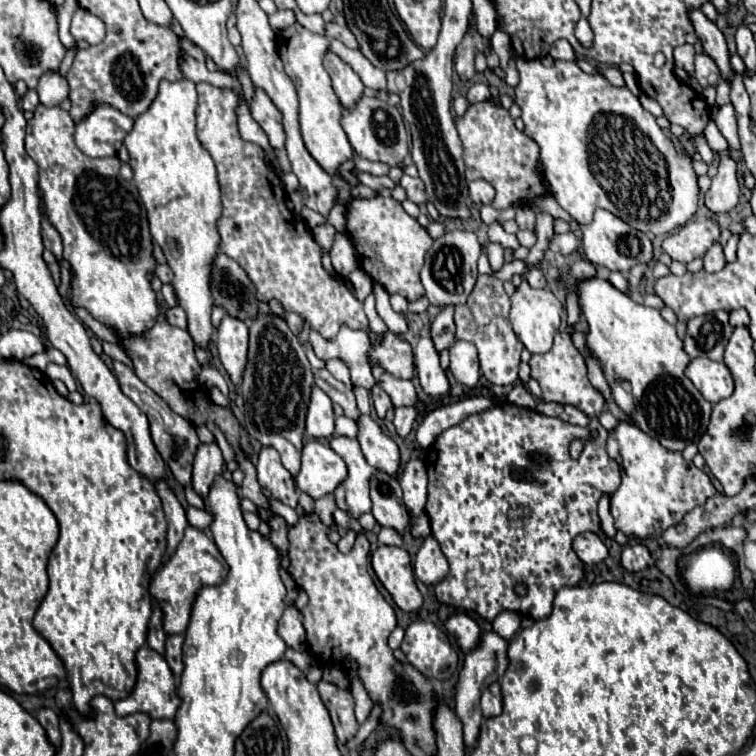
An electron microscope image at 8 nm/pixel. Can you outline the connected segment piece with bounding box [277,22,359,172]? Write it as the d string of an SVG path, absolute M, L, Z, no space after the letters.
M327 22L323 34L313 34L301 24L293 24L277 34L277 46L279 56L283 60L287 76L293 80L297 94L299 94L299 122L301 122L301 136L309 150L309 154L321 164L325 172L337 172L339 164L349 160L353 156L353 148L347 140L347 134L341 128L341 104L335 92L331 90L331 78L327 70L323 68L323 58L327 56L331 40L341 40L345 46L359 50L359 44L355 36L345 26L339 26L337 22Z

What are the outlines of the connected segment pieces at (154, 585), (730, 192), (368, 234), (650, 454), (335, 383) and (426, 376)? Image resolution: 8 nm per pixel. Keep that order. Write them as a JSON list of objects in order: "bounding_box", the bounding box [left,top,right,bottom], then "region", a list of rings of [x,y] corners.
[{"bounding_box":[149,526,227,634],"region":[[[187,526],[185,536],[179,542],[175,554],[171,556],[171,560],[167,564],[163,564],[163,568],[159,568],[159,572],[155,574],[155,578],[151,580],[151,586],[149,586],[151,596],[157,598],[157,602],[161,604],[161,608],[165,612],[165,632],[167,634],[185,634],[197,592],[205,586],[223,584],[225,578],[227,578],[227,564],[225,564],[221,552],[217,550],[213,538],[203,530]]]},{"bounding_box":[705,150,739,214],"region":[[[729,150],[719,152],[719,172],[711,182],[711,188],[705,192],[705,206],[713,214],[725,214],[733,210],[739,202],[739,182],[737,182],[737,166],[729,156]]]},{"bounding_box":[345,194,433,302],"region":[[[381,194],[373,198],[353,198],[347,204],[345,220],[345,234],[357,252],[359,268],[375,284],[383,286],[387,294],[401,294],[409,302],[425,294],[419,280],[419,270],[423,268],[425,254],[431,248],[433,240],[427,230],[403,210],[401,202],[397,202],[395,198],[383,198]]]},{"bounding_box":[607,418,715,536],"region":[[[631,418],[615,426],[607,440],[607,454],[619,462],[623,476],[621,486],[611,496],[611,516],[615,518],[617,530],[627,536],[661,536],[669,526],[679,524],[691,508],[705,504],[705,500],[715,494],[715,486],[705,470],[687,462],[681,452],[667,452]]]},{"bounding_box":[313,368,361,420],"region":[[[325,368],[313,370],[313,374],[315,374],[315,384],[317,384],[335,404],[339,404],[339,406],[345,410],[345,416],[349,416],[351,420],[357,420],[361,412],[357,410],[355,394],[353,394],[343,382],[339,382],[337,378],[333,378],[331,372],[325,370]]]},{"bounding_box":[415,330,449,392],"region":[[[429,330],[421,332],[419,344],[415,348],[415,368],[417,368],[417,376],[425,392],[447,392],[449,390],[447,374],[439,366],[439,354],[435,352],[431,344]]]}]

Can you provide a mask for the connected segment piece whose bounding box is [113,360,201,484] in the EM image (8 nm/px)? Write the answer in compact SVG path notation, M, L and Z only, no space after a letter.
M113 360L113 372L115 372L115 378L123 390L123 394L127 398L131 398L141 412L145 412L147 420L149 420L149 426L151 426L151 438L153 438L153 444L157 448L157 452L161 454L161 458L165 460L165 464L171 468L173 476L181 482L181 484L191 484L191 470L185 470L189 468L189 464L193 462L195 458L195 452L197 452L197 446L201 444L199 438L197 438L197 432L195 432L195 426L191 422L187 422L185 418L181 418L179 414L175 414L151 388L147 388L139 376L123 362L119 360Z

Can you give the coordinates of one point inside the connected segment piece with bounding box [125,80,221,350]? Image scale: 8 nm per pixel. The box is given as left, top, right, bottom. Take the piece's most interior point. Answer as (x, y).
(176, 179)

